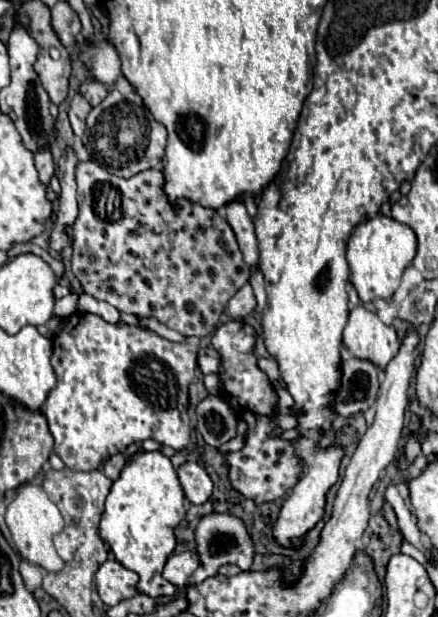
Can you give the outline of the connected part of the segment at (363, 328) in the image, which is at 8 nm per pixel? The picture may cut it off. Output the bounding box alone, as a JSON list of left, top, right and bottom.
[343,307,401,369]

